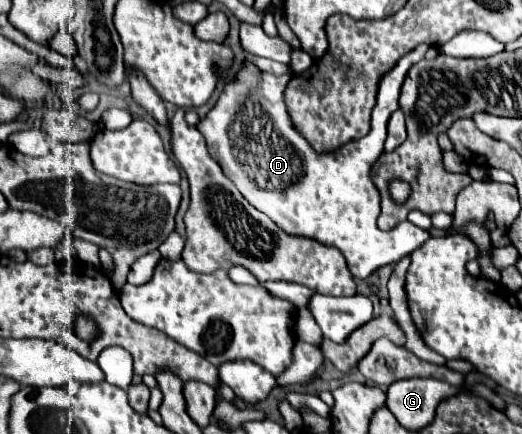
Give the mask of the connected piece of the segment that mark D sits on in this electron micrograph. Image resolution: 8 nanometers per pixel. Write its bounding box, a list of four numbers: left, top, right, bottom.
[198,45,430,279]

